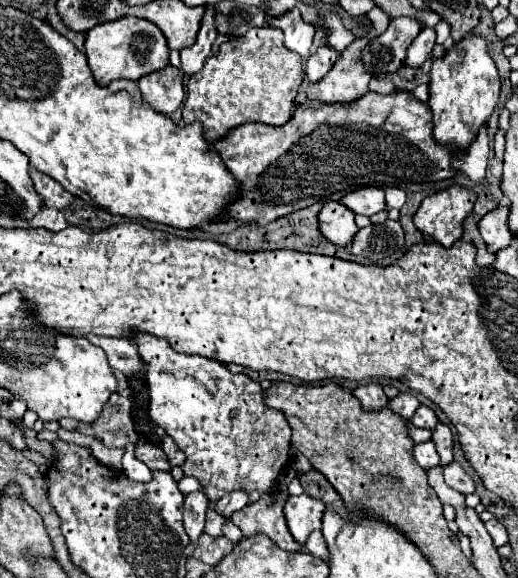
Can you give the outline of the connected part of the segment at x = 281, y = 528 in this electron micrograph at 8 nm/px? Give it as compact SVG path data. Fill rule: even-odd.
M280 483L280 485L276 485L276 489L272 489L272 493L268 493L268 497L264 497L264 501L246 505L244 509L232 513L230 519L234 525L238 525L242 529L244 537L264 533L272 541L276 541L276 545L282 547L284 551L290 551L290 553L304 551L304 545L294 541L292 533L288 531L288 525L286 525L286 519L282 513L288 497L290 497L290 493L288 493L286 485Z

